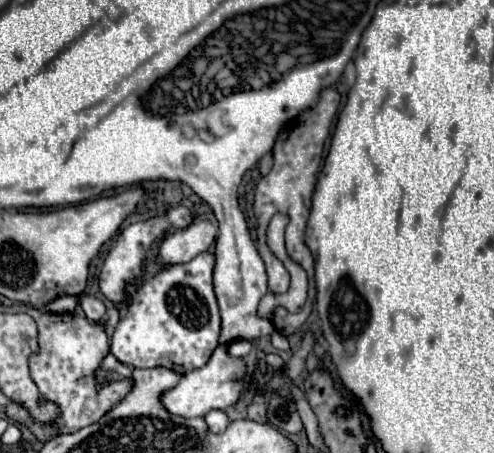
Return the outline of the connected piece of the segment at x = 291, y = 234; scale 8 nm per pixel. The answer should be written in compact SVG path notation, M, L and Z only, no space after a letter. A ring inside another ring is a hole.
M324 89L316 107L298 115L296 119L290 121L290 125L286 125L280 131L276 145L274 145L274 167L268 175L264 175L260 179L260 183L256 187L256 199L254 199L254 217L258 219L258 243L256 243L256 247L258 247L258 253L264 261L264 265L266 265L266 271L268 271L268 289L272 293L280 295L280 293L286 293L288 285L290 285L290 275L288 275L284 263L280 259L276 259L276 255L266 245L266 227L268 227L268 221L272 219L274 213L284 213L290 217L290 221L286 225L286 251L288 251L288 257L306 271L308 281L310 281L310 293L308 293L308 299L306 299L306 305L302 311L288 313L286 309L274 309L270 321L276 327L276 331L282 335L296 333L302 327L302 323L308 319L312 305L314 305L314 293L316 293L314 291L314 259L312 259L312 253L308 251L308 247L304 245L304 227L306 227L306 221L310 215L312 191L314 191L316 173L318 173L318 167L322 161L324 141L330 135L330 127L332 127L334 115L338 111L338 103L340 103L338 91Z

